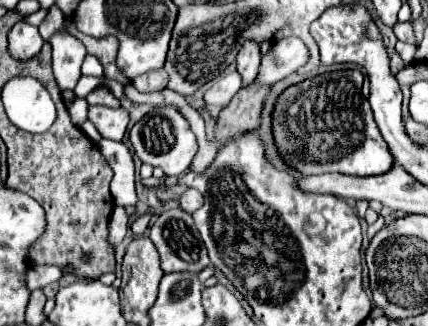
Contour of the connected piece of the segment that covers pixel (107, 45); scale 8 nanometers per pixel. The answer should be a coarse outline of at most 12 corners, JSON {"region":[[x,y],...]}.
{"region":[[73,20],[67,32],[79,38],[87,54],[101,60],[105,76],[131,84],[117,72],[119,42],[113,36],[93,38],[77,32]]}

